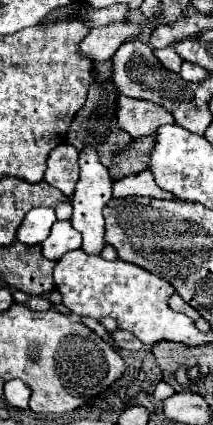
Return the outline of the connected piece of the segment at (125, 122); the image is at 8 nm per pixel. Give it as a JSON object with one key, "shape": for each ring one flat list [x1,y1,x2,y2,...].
{"shape":[[119,96,117,120,119,120,119,128,129,132,131,138,149,136,161,124,175,122,173,116,159,104,153,104,147,100,133,100,127,96]]}

